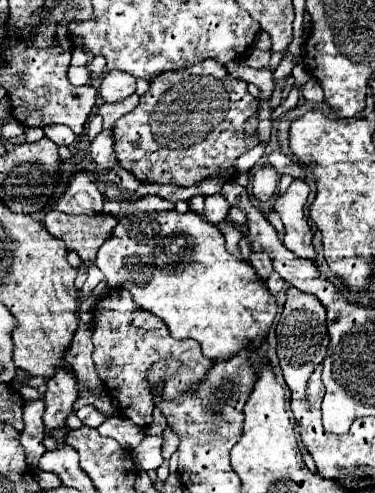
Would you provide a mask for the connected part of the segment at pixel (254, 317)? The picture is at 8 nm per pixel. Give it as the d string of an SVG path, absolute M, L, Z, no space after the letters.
M177 211L139 213L121 219L115 227L113 239L101 245L95 263L105 273L109 287L131 291L133 301L141 309L149 309L149 313L161 317L175 339L199 341L203 355L211 361L233 357L243 349L261 347L277 313L277 299L257 277L255 269L231 255L225 249L225 237L217 227L203 221L201 215L193 211L183 215Z

